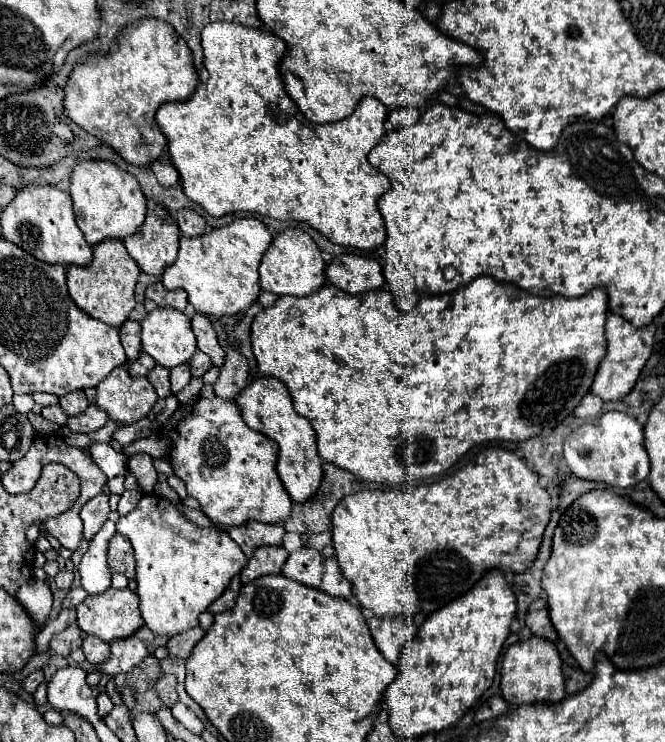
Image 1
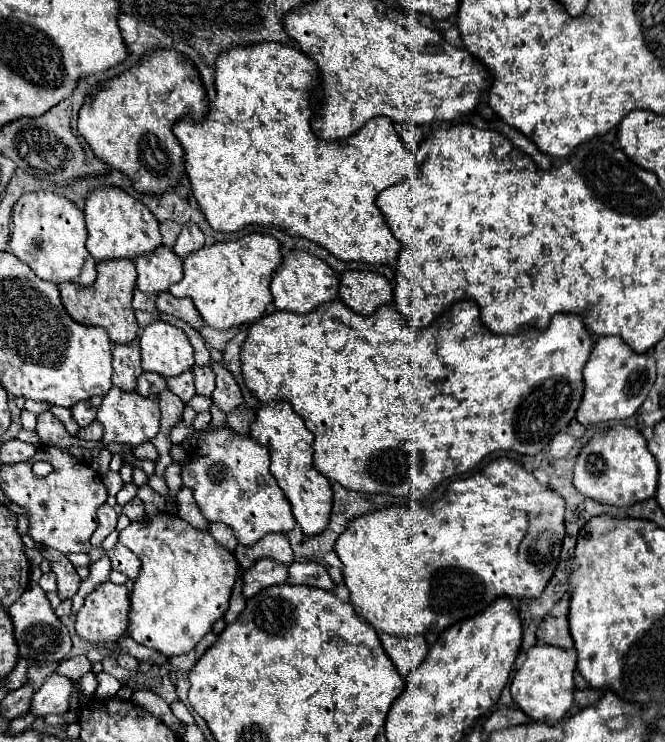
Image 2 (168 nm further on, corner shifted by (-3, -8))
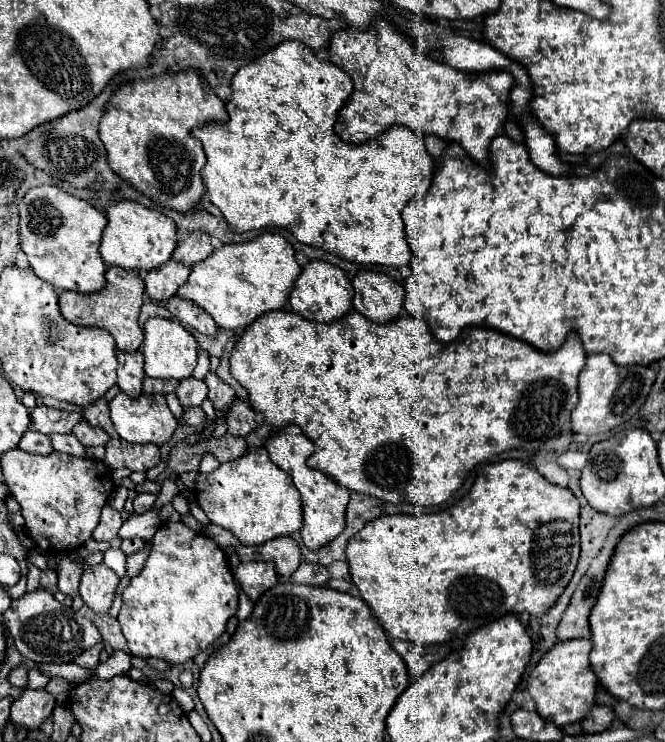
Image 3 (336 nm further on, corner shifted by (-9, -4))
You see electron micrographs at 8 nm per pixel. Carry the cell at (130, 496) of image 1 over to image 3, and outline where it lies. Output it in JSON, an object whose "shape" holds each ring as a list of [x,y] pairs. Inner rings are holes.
{"shape":[[[138,493],[136,497],[134,497],[134,511],[136,513],[146,513],[152,505],[154,505],[154,501],[156,501],[156,495],[152,495],[152,493]]]}

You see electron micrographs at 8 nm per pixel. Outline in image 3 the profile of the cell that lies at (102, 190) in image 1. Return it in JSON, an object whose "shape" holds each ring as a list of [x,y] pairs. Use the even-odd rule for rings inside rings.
{"shape":[[[116,201],[106,209],[108,225],[104,229],[100,255],[108,267],[122,267],[128,271],[150,271],[170,261],[172,251],[178,245],[176,225],[160,211],[142,207],[134,201]]]}

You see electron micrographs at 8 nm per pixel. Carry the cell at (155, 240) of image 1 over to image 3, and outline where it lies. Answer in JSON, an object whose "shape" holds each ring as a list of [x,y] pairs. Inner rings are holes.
{"shape":[[[170,259],[166,265],[152,269],[144,275],[146,283],[146,295],[154,301],[166,303],[172,295],[176,295],[178,287],[188,281],[190,269],[186,265],[176,265],[174,259]]]}

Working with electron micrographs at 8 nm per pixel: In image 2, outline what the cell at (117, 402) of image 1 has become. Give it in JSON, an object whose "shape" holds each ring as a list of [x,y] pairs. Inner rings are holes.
{"shape":[[[112,387],[98,407],[98,421],[104,425],[104,443],[126,443],[130,447],[142,445],[144,441],[154,439],[160,431],[158,397],[142,397],[136,391],[122,391],[118,387]]]}

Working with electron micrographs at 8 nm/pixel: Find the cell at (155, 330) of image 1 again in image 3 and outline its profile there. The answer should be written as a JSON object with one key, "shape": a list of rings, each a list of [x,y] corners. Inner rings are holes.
{"shape":[[[162,317],[148,319],[142,329],[144,329],[144,343],[142,343],[144,373],[148,377],[182,381],[192,375],[192,371],[196,367],[198,343],[188,329],[184,329],[178,321],[170,321],[170,319],[162,319]]]}

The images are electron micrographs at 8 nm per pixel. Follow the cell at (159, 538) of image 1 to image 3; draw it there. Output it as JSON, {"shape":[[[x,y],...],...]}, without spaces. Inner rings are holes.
{"shape":[[[166,521],[152,539],[150,555],[140,575],[130,579],[122,595],[118,623],[134,657],[156,657],[172,665],[194,659],[212,645],[238,609],[238,589],[224,551],[208,537],[194,533],[182,521]]]}

